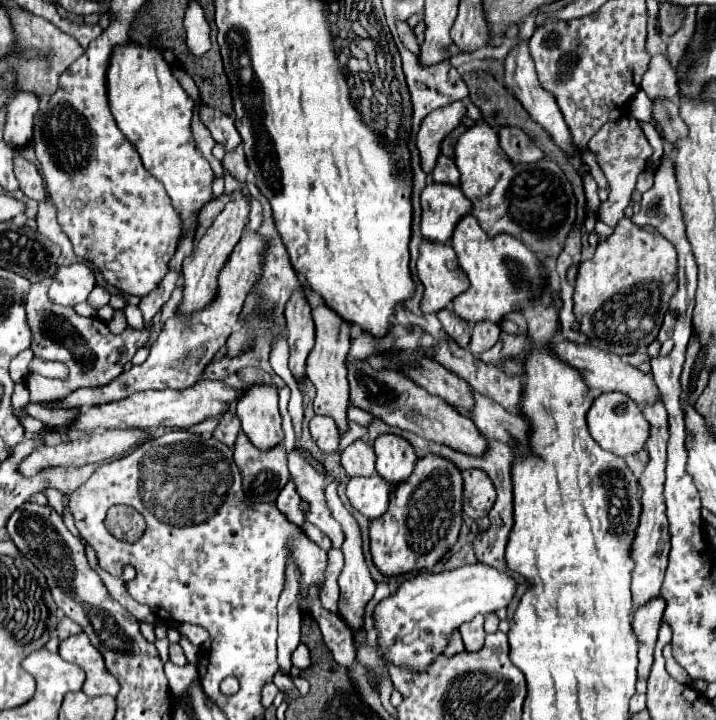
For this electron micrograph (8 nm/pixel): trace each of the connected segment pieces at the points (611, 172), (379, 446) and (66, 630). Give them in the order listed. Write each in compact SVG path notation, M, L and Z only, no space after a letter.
M633 117L621 119L621 123L609 123L609 125L601 127L601 131L597 131L597 135L593 135L593 139L589 141L589 149L591 149L591 153L597 155L597 163L599 163L601 171L605 173L609 187L611 187L609 199L605 203L601 203L599 219L603 223L607 223L609 227L615 227L623 219L623 211L629 205L637 177L645 169L645 163L651 157L653 149L649 145L649 141L645 139L645 135L639 127L639 121Z
M379 435L373 441L373 449L377 455L375 469L387 483L399 485L411 475L417 457L413 453L413 447L403 437Z
M63 617L59 621L59 625L57 625L57 637L59 637L59 641L63 641L63 639L75 635L75 633L79 633L79 625L75 621L69 621L67 617Z

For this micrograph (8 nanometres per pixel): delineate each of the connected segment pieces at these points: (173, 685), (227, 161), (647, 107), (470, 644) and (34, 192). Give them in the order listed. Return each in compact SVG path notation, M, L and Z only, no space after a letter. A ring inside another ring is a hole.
M172 662L164 664L164 672L168 679L171 692L176 697L182 697L191 682L198 678L197 666L187 663L185 666L177 666Z
M239 145L235 151L231 151L231 153L225 153L225 157L223 157L223 167L239 181L239 183L245 183L247 181L247 171L249 171L249 167L247 167L247 159L245 159L245 155L243 155L243 147Z
M640 89L628 105L631 115L635 115L638 120L652 122L652 102L646 93Z
M477 615L473 621L467 621L459 627L465 649L467 651L477 651L483 647L483 639L485 639L485 631L483 631L483 615Z
M17 155L17 157L15 157L15 175L17 175L17 181L19 181L21 191L23 191L29 199L35 199L37 203L47 201L47 193L45 193L43 179L41 179L37 167L35 167L31 161L27 161L25 157Z

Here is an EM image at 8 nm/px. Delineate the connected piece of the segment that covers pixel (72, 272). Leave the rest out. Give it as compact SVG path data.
M89 263L65 265L57 269L51 281L49 299L55 305L75 307L77 303L87 299L93 287L95 287L95 271L89 267Z

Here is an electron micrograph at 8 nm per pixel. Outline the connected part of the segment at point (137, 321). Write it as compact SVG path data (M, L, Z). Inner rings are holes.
M127 305L127 307L125 307L125 317L127 317L127 323L129 323L133 329L143 329L143 327L145 327L139 307L135 307L135 305Z

